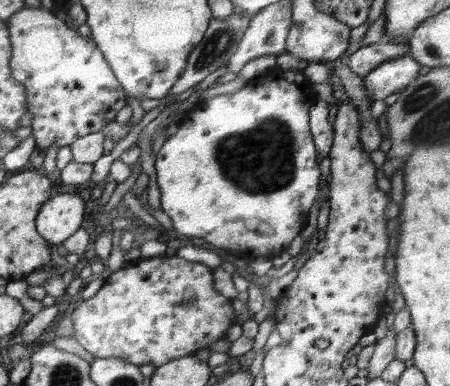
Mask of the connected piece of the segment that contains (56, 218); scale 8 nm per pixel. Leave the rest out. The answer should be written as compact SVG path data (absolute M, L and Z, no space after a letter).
M66 189L64 193L45 201L37 215L37 232L51 244L64 244L82 227L82 221L84 221L84 200L80 199L79 195L68 195Z

